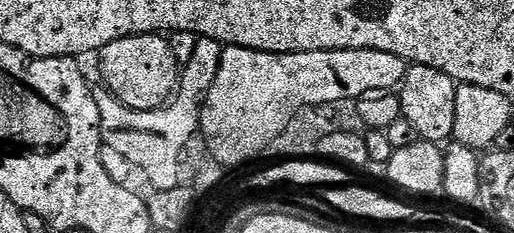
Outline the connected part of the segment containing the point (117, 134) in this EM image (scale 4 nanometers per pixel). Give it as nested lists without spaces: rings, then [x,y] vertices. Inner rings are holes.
[[[199,38],[192,60],[184,67],[184,74],[177,88],[179,98],[157,111],[135,111],[119,103],[113,95],[107,93],[96,95],[103,145],[122,153],[132,168],[139,174],[141,171],[153,183],[157,192],[181,186],[182,179],[176,169],[180,149],[188,142],[189,136],[199,132],[202,106],[200,98],[207,94],[210,85],[214,83],[223,52],[224,47],[218,41]]]

